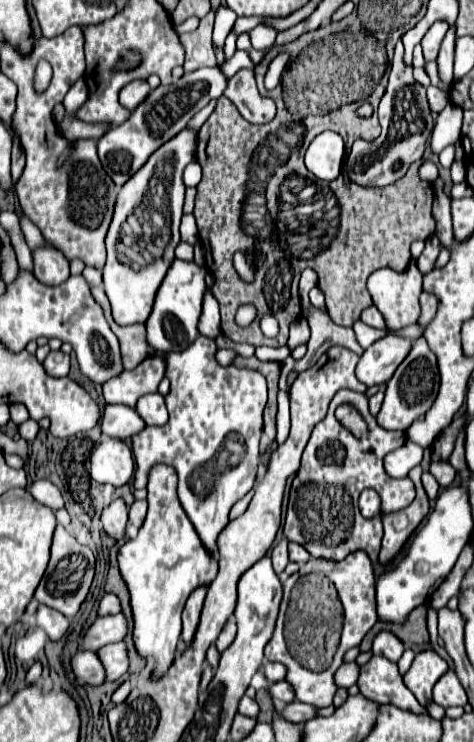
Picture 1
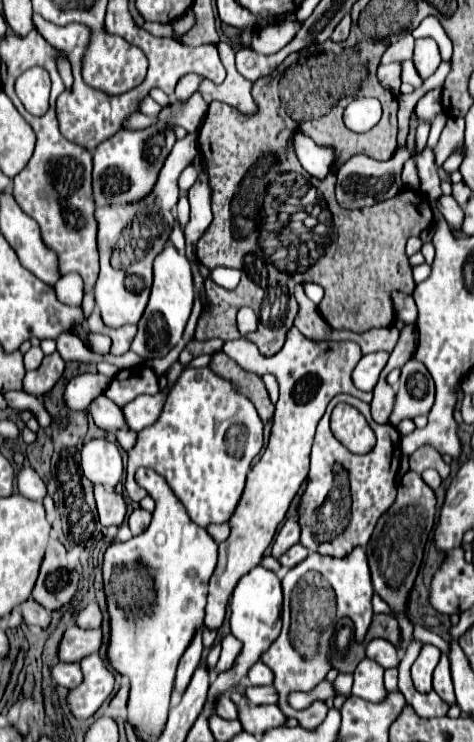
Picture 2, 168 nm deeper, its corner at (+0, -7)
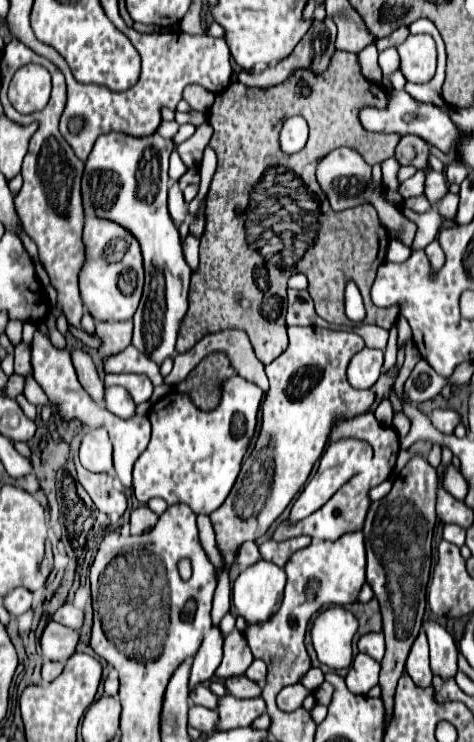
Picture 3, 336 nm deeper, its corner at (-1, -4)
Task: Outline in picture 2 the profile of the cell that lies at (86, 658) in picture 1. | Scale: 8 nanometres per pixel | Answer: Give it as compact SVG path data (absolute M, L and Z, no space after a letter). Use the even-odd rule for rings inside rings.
M58 663L52 667L50 675L56 685L66 687L66 689L72 689L74 685L78 685L82 681L82 671L80 671L78 663Z

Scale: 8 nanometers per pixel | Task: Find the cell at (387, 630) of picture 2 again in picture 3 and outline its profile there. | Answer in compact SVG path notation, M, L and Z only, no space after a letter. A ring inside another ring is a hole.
M373 598L367 604L349 604L345 606L355 614L359 620L359 634L369 634L369 632L381 632L381 610L379 602Z

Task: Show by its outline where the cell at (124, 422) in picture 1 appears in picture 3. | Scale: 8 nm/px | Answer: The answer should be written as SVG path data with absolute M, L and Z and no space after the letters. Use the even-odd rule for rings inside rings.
M75 350L71 356L73 356L73 366L75 366L75 370L77 370L79 382L81 382L81 386L85 388L85 392L87 392L93 400L103 402L103 400L105 400L105 386L103 386L101 378L97 376L97 370L95 370L95 364L93 364L91 356L85 354L83 350Z

